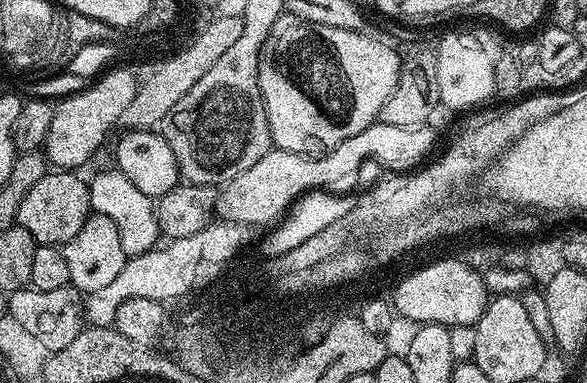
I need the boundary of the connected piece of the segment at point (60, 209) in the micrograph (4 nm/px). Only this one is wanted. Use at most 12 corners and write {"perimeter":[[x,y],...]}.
{"perimeter":[[47,170],[20,201],[17,226],[64,245],[92,213],[90,184]]}

